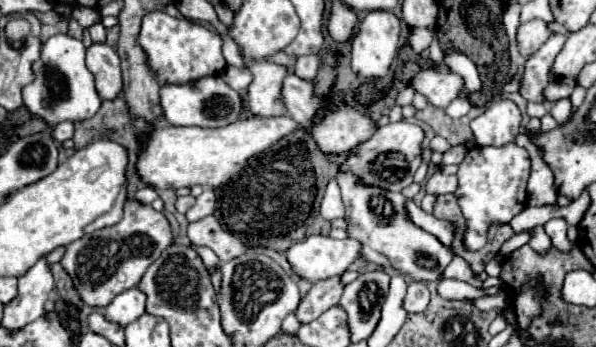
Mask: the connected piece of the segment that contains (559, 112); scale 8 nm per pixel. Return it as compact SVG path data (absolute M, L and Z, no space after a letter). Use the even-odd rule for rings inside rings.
M563 98L563 100L557 100L555 104L551 104L551 114L553 114L553 118L559 122L559 124L563 124L567 118L569 118L569 114L571 114L571 100L569 98Z

